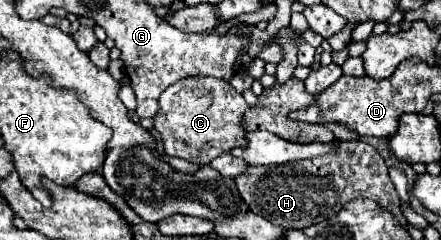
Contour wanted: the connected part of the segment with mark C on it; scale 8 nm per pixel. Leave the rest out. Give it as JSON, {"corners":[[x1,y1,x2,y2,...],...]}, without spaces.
{"corners":[[212,76,182,78,160,94,158,106,154,130,160,134,164,142,164,154,168,156,184,158,192,164,204,166,222,152,230,152,232,148,246,144,242,116,248,104,226,80]]}

